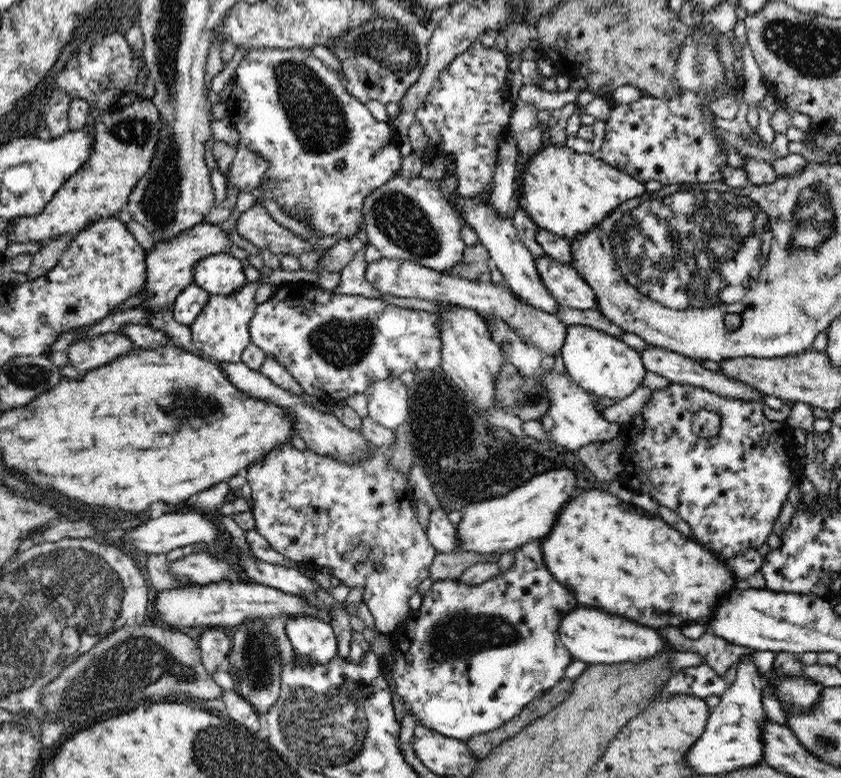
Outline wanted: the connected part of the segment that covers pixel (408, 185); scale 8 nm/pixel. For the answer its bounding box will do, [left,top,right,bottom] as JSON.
[362,170,466,275]

